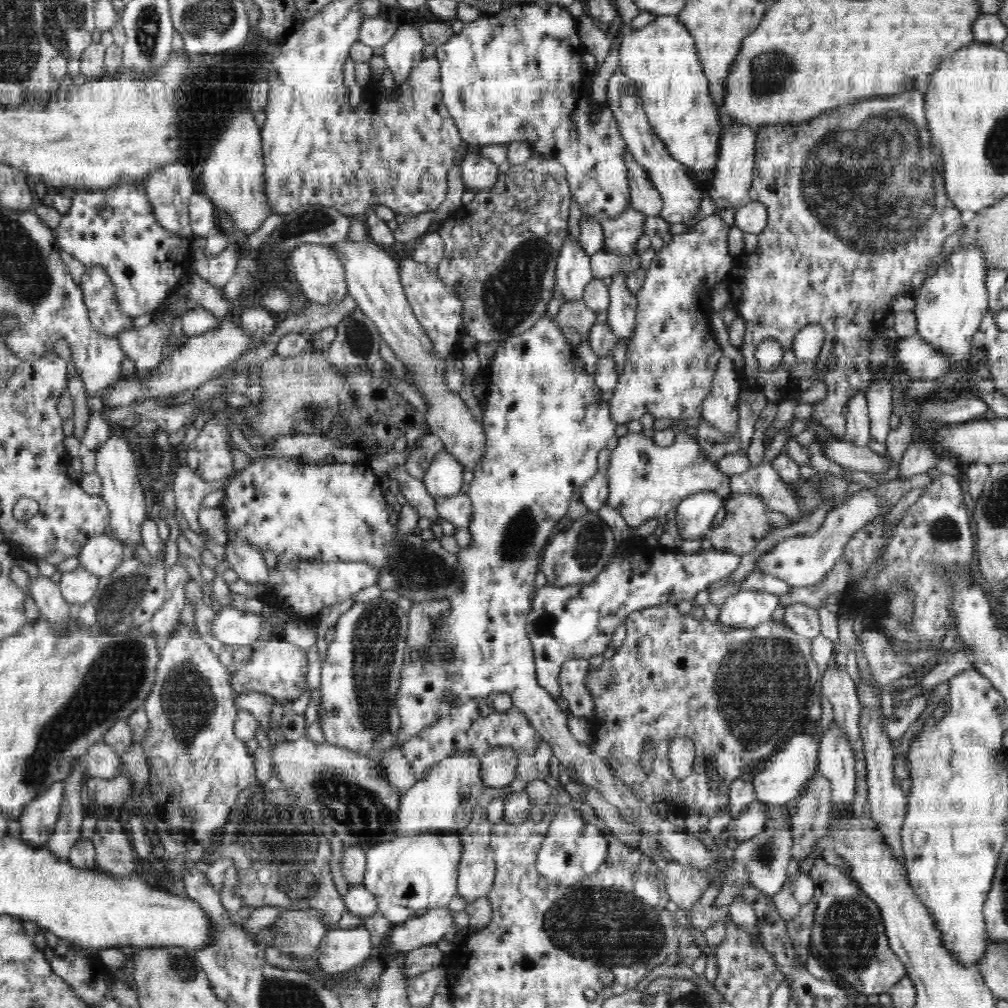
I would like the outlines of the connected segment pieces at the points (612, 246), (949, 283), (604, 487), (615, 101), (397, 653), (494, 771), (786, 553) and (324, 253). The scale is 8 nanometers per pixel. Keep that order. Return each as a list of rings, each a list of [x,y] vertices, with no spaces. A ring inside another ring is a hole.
[[[628,206],[620,216],[603,222],[604,241],[602,250],[620,256],[632,256],[636,253],[638,240],[645,236],[644,222],[647,216],[640,214],[634,207]]]
[[[955,246],[954,252],[914,293],[916,304],[913,311],[916,313],[918,334],[948,362],[958,362],[954,368],[960,368],[970,356],[970,350],[974,350],[972,336],[975,336],[984,314],[988,312],[988,295],[984,284],[987,271],[980,250],[976,247],[959,250]]]
[[[602,449],[597,461],[597,472],[582,486],[582,503],[590,511],[600,511],[609,498],[608,468],[611,464],[612,451]]]
[[[618,66],[608,80],[607,96],[616,121],[618,121],[620,133],[626,140],[626,150],[630,151],[636,162],[645,168],[648,178],[662,195],[663,207],[659,214],[660,218],[664,218],[668,223],[684,223],[694,218],[699,211],[704,188],[700,187],[698,182],[693,181],[691,176],[688,176],[688,171],[672,158],[665,144],[656,136],[637,94],[636,84]]]
[[[381,596],[368,602],[354,602],[352,607],[337,619],[334,639],[328,645],[326,659],[321,664],[320,691],[324,702],[322,706],[326,710],[326,716],[322,720],[323,734],[326,734],[328,744],[348,746],[348,750],[353,754],[364,754],[364,758],[368,758],[369,762],[380,762],[380,754],[396,744],[400,718],[396,712],[388,720],[386,710],[394,704],[402,666],[408,658],[405,648],[408,616],[408,612],[398,607],[396,601],[388,601]]]
[[[508,747],[490,749],[480,757],[480,777],[488,795],[506,789],[516,778],[518,760]]]
[[[863,488],[850,497],[841,508],[828,513],[825,522],[816,532],[789,537],[763,554],[764,558],[762,562],[758,562],[759,566],[764,566],[769,576],[782,579],[790,587],[816,585],[834,568],[835,562],[841,557],[845,542],[852,534],[860,530],[862,525],[868,524],[883,513],[888,513],[889,510],[888,505],[878,499],[876,490]]]
[[[309,243],[298,245],[289,257],[288,267],[302,294],[312,303],[339,303],[347,295],[344,265],[337,258],[332,246]]]

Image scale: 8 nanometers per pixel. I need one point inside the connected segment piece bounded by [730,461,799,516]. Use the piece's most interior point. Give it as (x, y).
(762, 480)

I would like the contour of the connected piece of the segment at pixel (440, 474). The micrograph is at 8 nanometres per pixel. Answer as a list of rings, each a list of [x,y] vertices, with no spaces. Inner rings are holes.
[[[440,452],[434,458],[436,478],[423,478],[429,496],[434,500],[459,494],[464,484],[464,468],[448,452]]]

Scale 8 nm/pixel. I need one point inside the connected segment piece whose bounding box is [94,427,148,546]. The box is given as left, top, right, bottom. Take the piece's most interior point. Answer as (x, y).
(115, 465)

